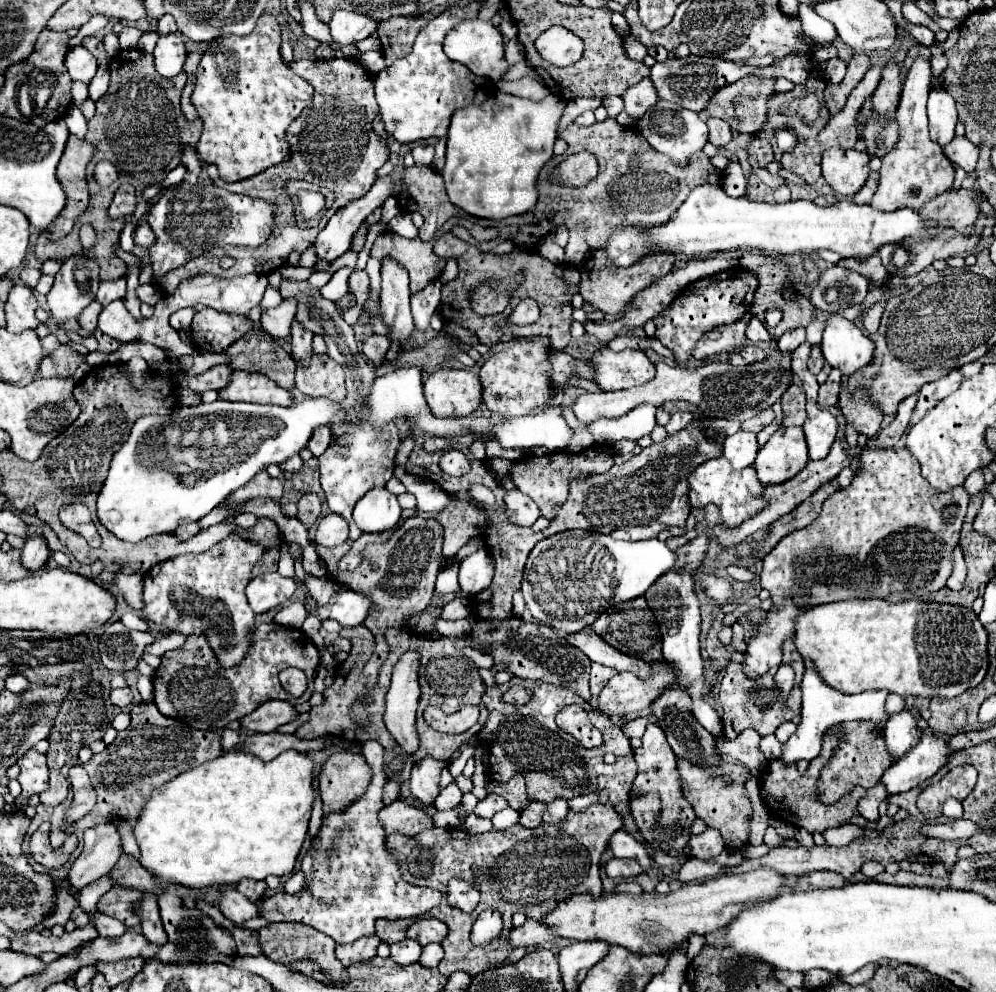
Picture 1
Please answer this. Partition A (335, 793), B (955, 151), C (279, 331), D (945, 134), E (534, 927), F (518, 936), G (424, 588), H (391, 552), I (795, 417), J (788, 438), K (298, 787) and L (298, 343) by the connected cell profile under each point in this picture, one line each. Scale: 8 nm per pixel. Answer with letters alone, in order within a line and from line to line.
A
B
C
D
E F
G H
I
J
K
L

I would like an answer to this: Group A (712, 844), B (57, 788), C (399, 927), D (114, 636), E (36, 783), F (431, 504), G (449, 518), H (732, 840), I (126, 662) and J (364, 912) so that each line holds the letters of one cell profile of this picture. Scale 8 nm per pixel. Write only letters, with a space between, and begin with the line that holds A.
A
B
C
D I
E
F
G
H
J

